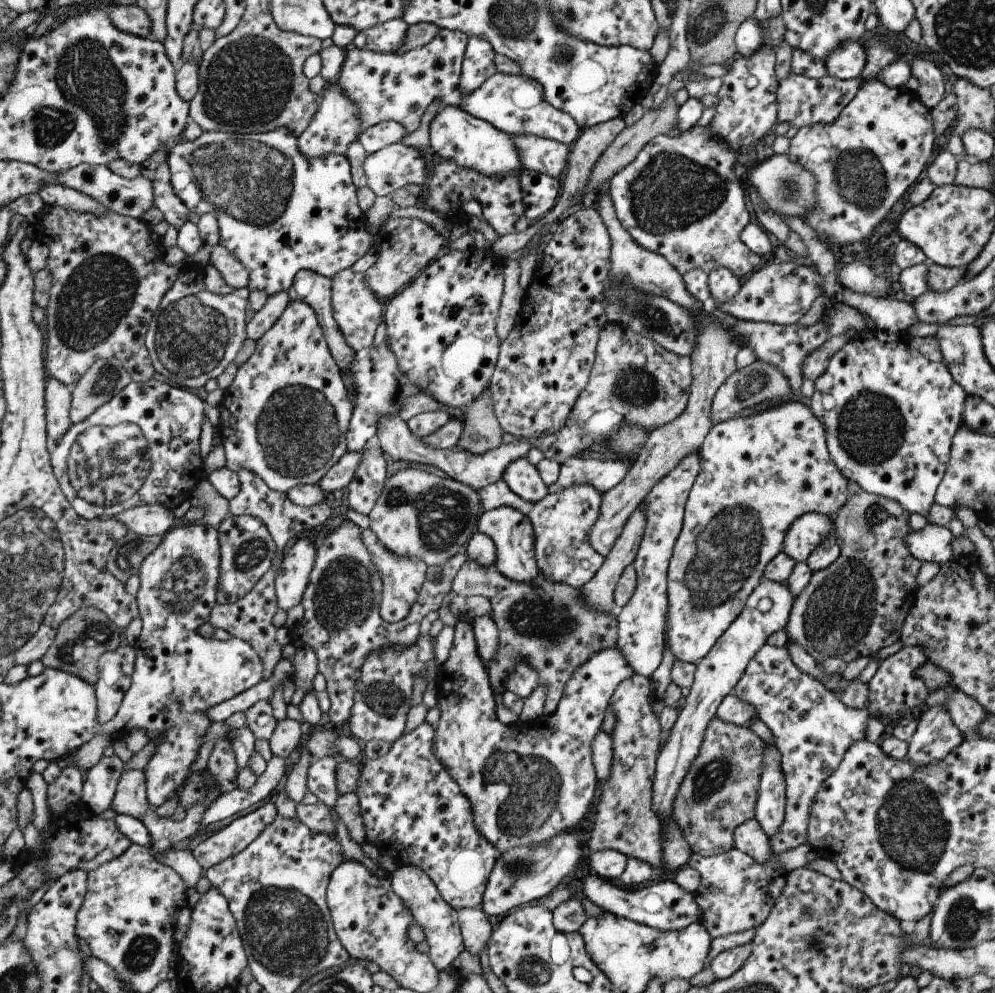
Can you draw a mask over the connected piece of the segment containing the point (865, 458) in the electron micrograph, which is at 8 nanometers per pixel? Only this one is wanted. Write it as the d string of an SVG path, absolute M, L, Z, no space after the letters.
M865 330L861 334L856 334L850 338L829 358L829 364L827 364L825 372L814 380L814 392L810 397L809 408L813 416L816 416L824 426L827 454L843 478L857 483L859 488L868 493L898 502L901 508L909 514L920 514L925 517L929 512L929 508L931 508L931 504L934 503L937 485L941 482L943 474L945 474L951 438L955 436L955 432L957 432L957 428L961 423L961 412L963 412L965 398L967 398L966 392L957 382L953 382L947 366L943 364L936 336L912 337L909 336L906 330L898 331L897 333Z

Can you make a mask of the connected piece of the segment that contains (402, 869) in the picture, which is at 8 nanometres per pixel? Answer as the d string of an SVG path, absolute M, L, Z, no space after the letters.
M403 864L397 868L389 868L389 873L393 894L397 894L401 898L403 906L413 916L413 922L419 924L419 928L425 934L425 942L429 946L429 960L438 971L447 971L459 953L465 950L458 927L456 910L451 908L445 900L441 900L435 884L419 868Z

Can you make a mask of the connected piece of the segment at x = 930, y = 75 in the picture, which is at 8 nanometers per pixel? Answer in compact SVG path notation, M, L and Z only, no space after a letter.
M921 56L915 57L909 65L911 74L918 80L919 88L916 90L917 98L921 104L932 109L944 98L945 84L939 69L929 60Z

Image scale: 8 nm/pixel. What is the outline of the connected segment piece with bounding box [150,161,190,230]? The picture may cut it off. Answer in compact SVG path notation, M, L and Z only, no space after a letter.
M167 161L161 162L157 166L155 176L150 182L151 188L153 188L153 206L161 212L168 225L179 230L187 222L190 210L173 192Z

